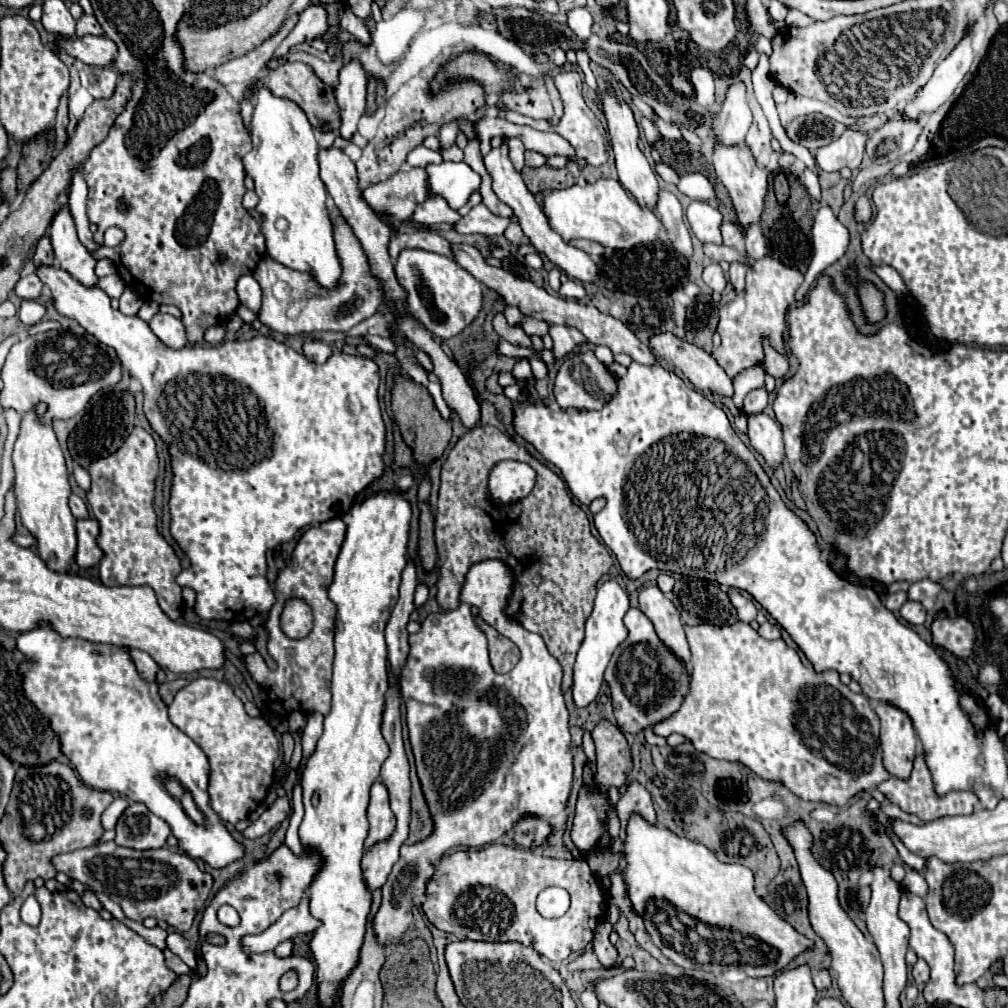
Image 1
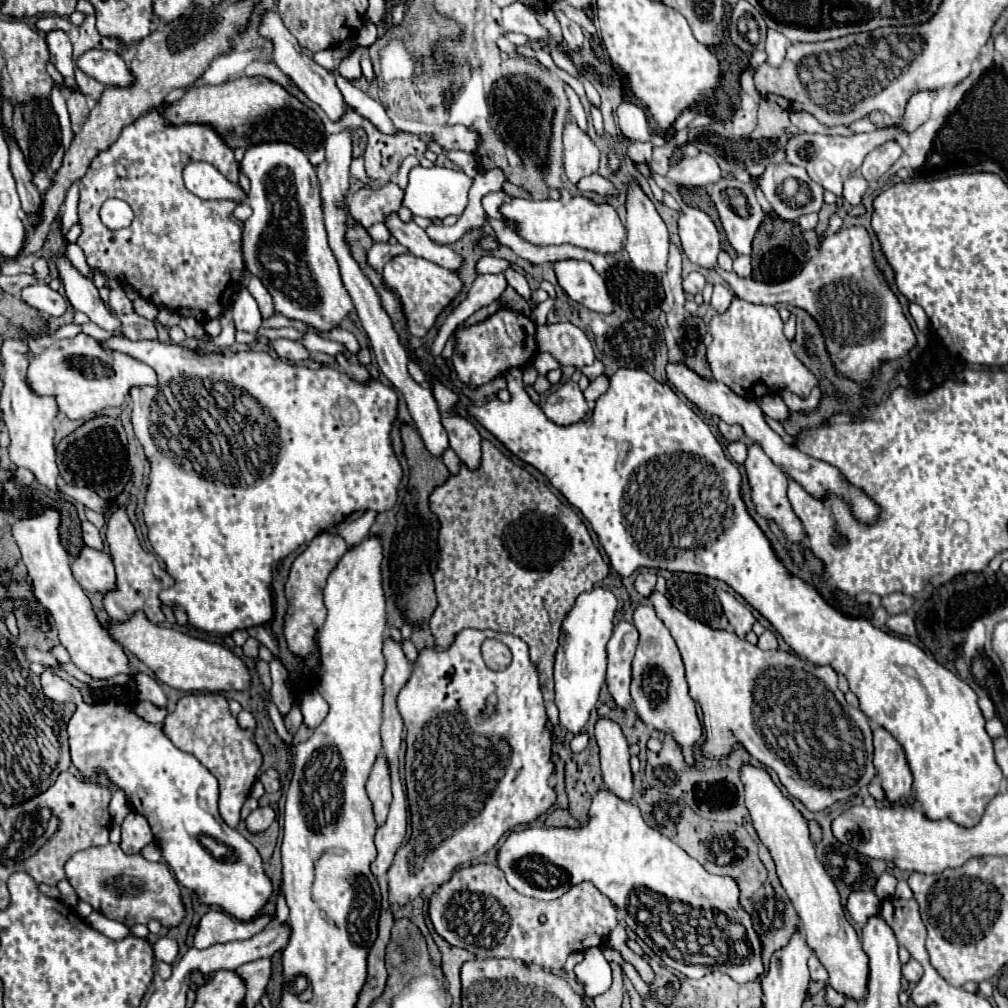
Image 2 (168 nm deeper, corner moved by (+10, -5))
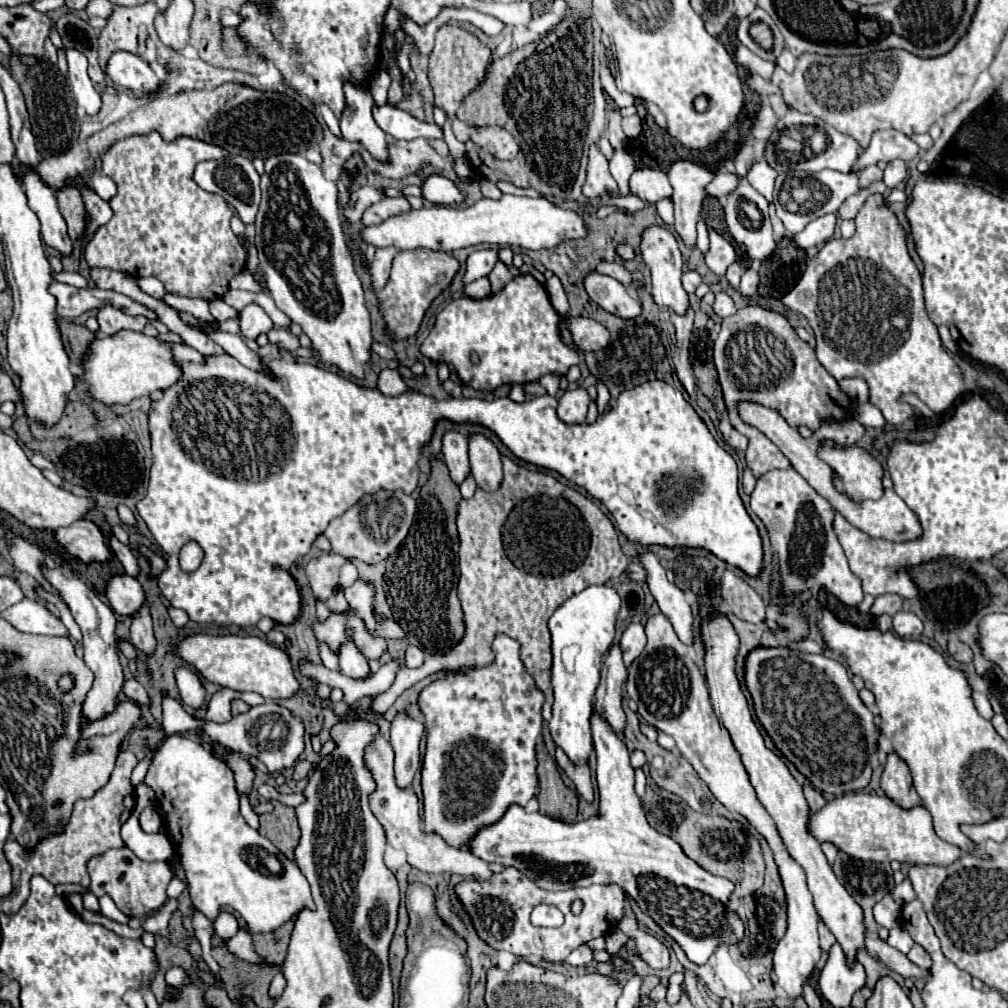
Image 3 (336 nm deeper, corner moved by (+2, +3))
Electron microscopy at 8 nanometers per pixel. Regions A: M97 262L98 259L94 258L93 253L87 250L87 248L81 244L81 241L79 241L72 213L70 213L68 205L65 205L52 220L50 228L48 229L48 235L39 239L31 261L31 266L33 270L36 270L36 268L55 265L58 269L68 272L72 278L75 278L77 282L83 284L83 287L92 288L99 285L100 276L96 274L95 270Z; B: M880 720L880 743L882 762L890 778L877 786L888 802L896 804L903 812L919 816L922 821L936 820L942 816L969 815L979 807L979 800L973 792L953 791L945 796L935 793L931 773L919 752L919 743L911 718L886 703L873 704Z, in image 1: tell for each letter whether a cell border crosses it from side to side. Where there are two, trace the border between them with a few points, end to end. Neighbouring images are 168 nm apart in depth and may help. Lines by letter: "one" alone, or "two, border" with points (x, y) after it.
A: two, border (48, 234), (52, 249), (55, 264)
B: two, border (919, 752), (914, 758), (913, 766), (907, 779), (890, 777)

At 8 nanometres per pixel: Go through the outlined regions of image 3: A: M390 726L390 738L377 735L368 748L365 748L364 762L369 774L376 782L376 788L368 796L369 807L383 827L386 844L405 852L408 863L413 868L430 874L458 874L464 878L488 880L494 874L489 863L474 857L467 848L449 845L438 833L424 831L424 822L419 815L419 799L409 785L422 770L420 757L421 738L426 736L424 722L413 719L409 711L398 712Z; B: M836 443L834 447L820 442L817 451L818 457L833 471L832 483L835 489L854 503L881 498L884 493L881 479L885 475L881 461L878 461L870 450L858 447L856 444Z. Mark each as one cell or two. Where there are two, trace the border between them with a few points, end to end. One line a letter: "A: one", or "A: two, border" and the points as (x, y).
A: two, border (390, 738), (389, 744), (393, 752), (394, 779), (400, 786), (408, 787)
B: one

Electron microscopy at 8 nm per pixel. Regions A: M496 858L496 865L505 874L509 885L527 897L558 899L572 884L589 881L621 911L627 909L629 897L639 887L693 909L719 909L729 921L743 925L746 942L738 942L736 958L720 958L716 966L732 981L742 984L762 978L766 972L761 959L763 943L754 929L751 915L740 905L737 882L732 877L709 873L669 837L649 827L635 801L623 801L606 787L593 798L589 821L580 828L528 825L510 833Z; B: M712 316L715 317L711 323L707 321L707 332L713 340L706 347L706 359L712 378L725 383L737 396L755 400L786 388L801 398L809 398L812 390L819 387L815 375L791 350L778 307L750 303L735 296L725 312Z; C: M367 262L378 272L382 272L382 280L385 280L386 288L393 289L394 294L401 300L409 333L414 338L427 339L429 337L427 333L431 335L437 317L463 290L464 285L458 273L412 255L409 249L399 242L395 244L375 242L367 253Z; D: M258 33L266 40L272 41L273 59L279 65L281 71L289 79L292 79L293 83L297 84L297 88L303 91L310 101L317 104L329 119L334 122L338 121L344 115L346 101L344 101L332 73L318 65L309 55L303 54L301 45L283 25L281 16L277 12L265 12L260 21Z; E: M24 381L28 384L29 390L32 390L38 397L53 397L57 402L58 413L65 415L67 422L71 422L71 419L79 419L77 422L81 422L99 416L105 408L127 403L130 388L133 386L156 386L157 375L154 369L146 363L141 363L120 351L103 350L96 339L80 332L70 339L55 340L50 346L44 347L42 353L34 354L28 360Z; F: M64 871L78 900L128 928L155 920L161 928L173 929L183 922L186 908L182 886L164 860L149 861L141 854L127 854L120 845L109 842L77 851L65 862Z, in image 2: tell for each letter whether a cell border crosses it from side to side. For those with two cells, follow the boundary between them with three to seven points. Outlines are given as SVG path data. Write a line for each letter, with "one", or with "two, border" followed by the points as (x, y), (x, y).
A: one
B: one
C: two, border (408, 252), (393, 256), (384, 265), (382, 271)
D: one
E: one
F: one

